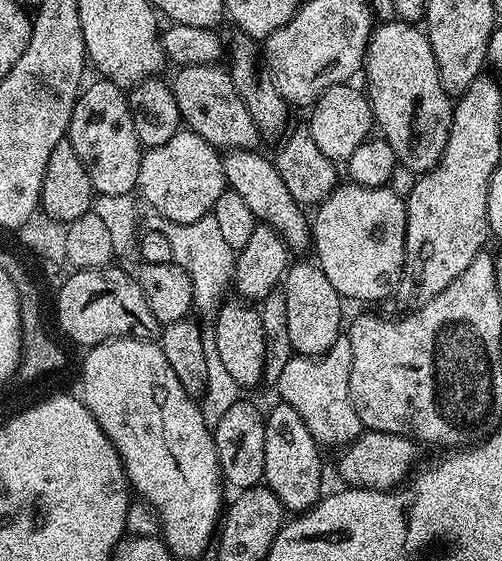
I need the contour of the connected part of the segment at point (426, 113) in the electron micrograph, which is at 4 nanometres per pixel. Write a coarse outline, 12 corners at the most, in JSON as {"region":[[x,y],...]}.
{"region":[[416,24],[375,29],[363,75],[379,135],[423,174],[453,101]]}

